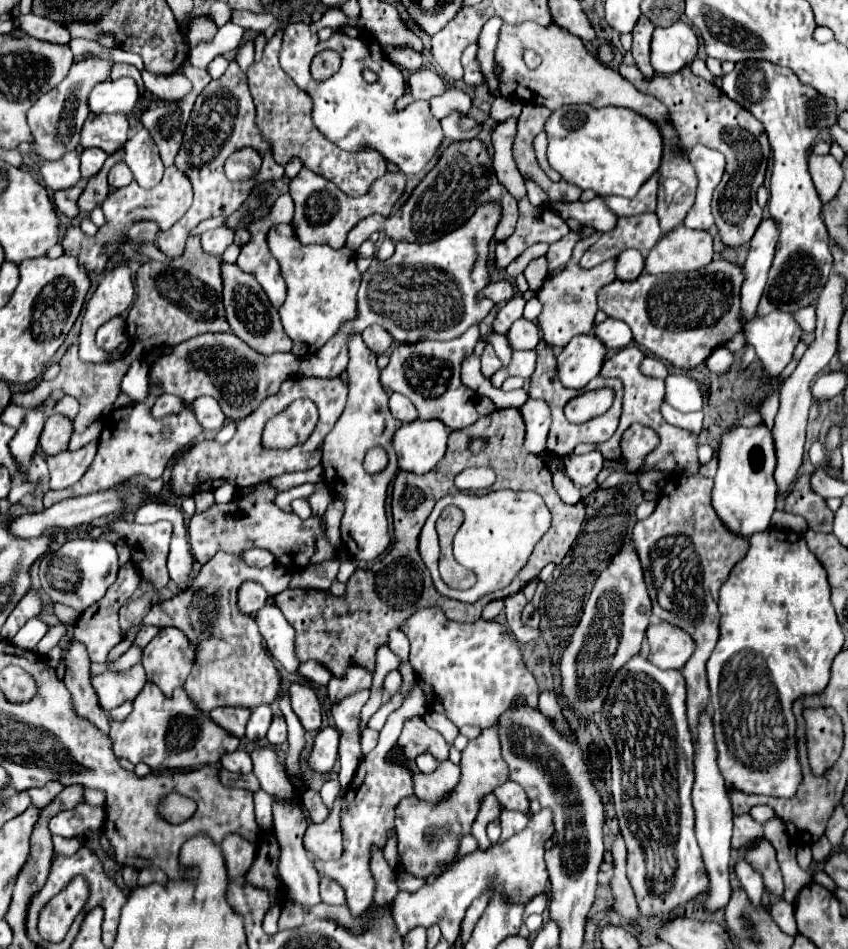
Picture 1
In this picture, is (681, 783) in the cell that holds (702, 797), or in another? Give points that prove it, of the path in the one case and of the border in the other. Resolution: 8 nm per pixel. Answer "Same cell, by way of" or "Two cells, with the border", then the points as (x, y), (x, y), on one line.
Two cells, with the border (695, 740), (695, 779), (692, 791), (692, 803), (695, 813), (694, 829), (697, 837), (697, 842), (699, 843), (702, 852), (703, 862), (709, 877)

